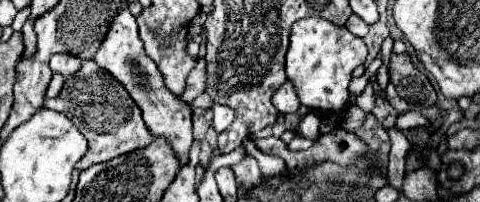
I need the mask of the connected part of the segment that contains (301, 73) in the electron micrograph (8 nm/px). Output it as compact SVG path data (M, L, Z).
M305 17L295 21L289 35L287 51L287 79L295 85L301 103L317 111L339 113L349 103L349 81L355 67L363 65L367 57L367 45L363 39L349 33L345 27L337 27L327 19Z

